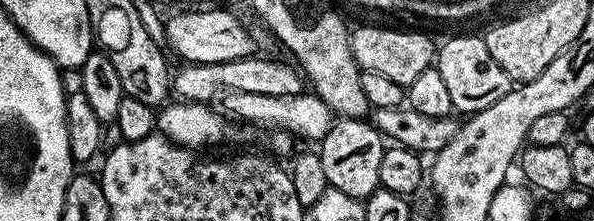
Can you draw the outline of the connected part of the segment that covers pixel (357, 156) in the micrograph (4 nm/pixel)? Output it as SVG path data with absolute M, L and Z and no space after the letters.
M344 117L335 120L328 135L322 137L317 155L320 163L324 163L324 175L328 175L330 188L365 199L380 188L380 159L384 159L387 147L382 134L369 120Z

